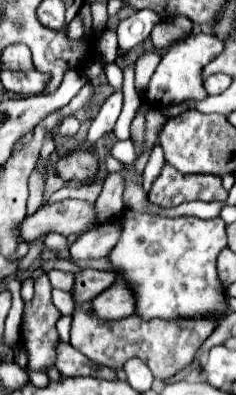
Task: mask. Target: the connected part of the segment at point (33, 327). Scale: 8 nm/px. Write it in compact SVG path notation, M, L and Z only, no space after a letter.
M40 275L36 279L34 299L24 307L22 319L22 345L28 351L28 367L30 369L46 369L56 361L56 321L60 319L60 311L54 307L50 299L52 285L48 275Z

